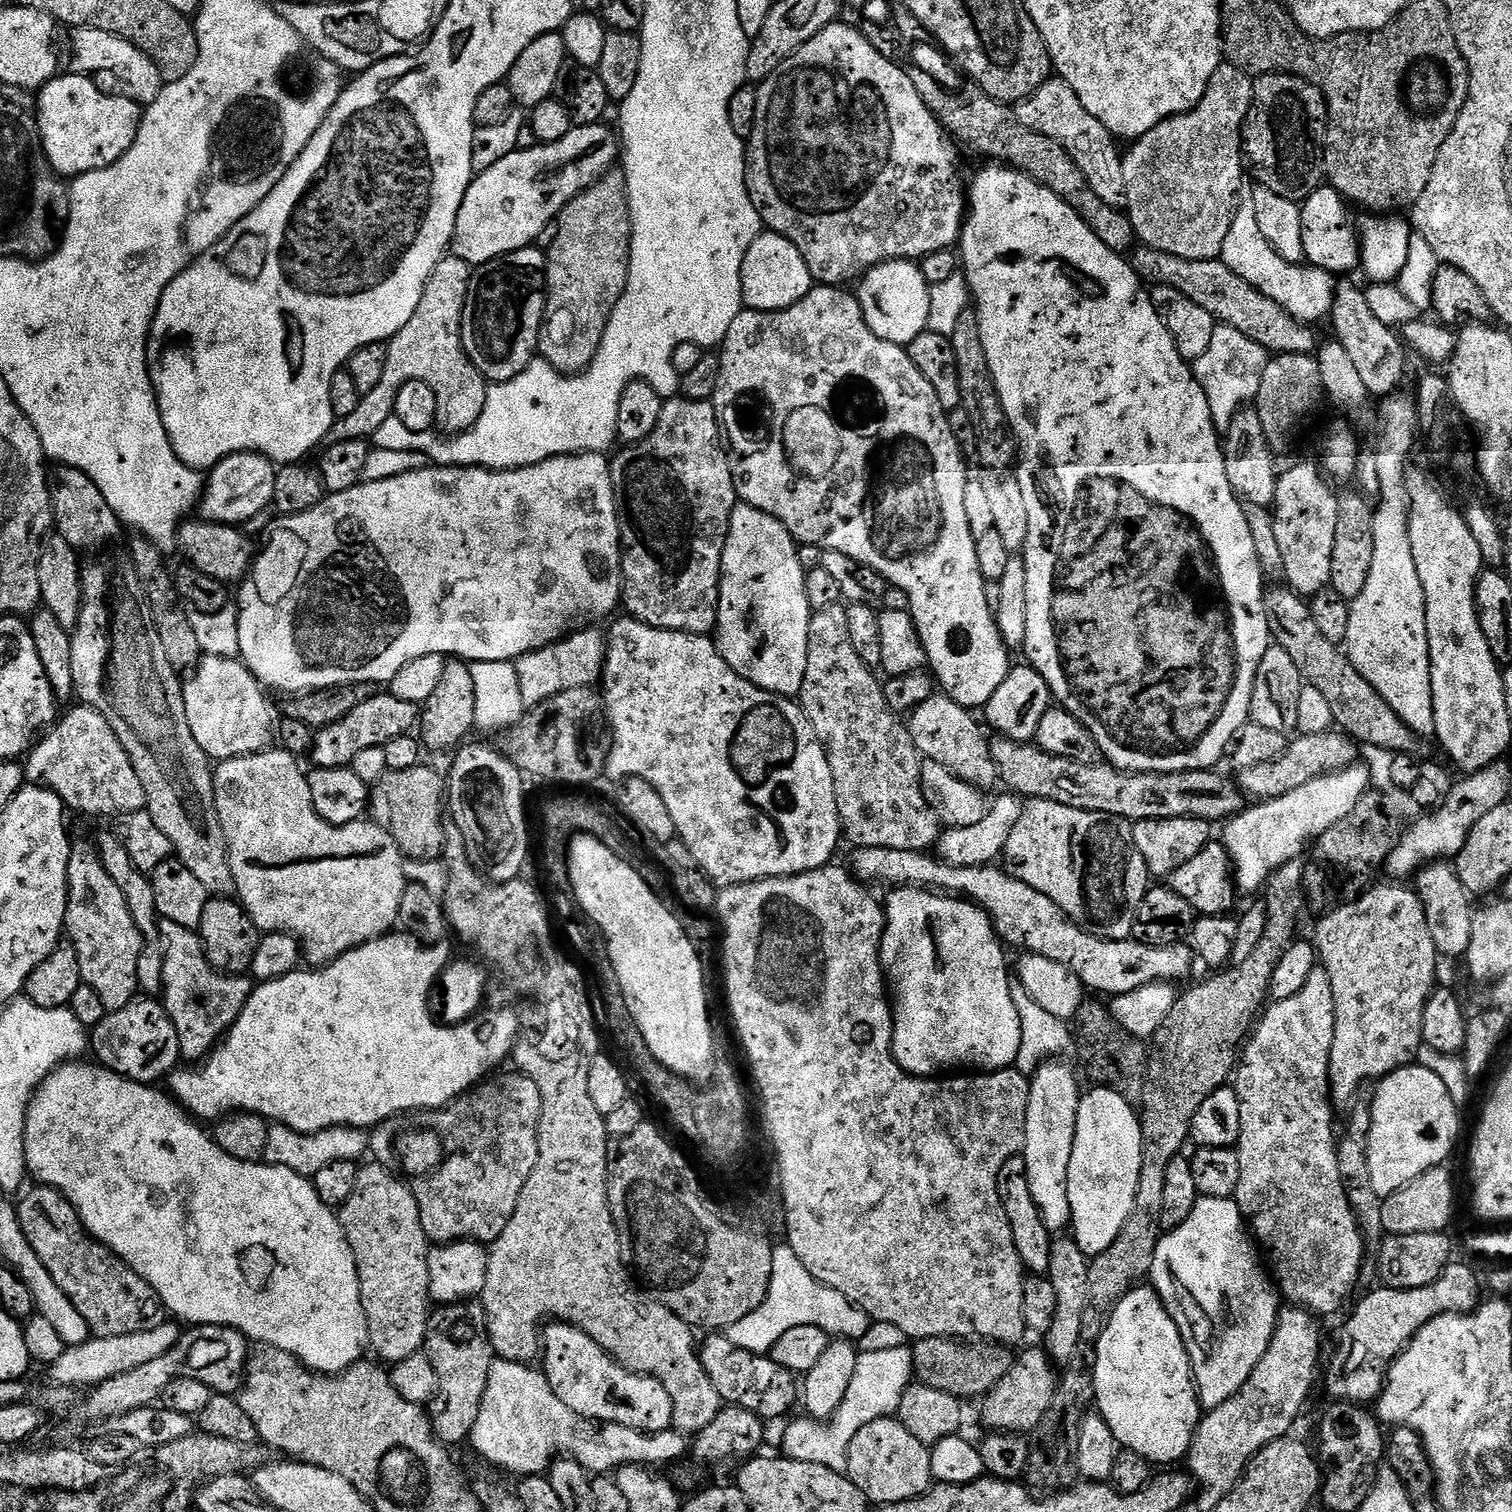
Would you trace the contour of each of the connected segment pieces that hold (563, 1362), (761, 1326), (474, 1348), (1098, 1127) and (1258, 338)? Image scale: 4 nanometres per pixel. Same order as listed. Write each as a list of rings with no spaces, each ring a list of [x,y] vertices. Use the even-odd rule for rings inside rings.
[[[552,1322],[542,1332],[542,1371],[550,1382],[550,1390],[574,1410],[574,1414],[584,1416],[588,1420],[605,1420],[608,1424],[621,1424],[630,1426],[634,1430],[643,1432],[657,1432],[672,1427],[672,1403],[670,1394],[666,1394],[666,1386],[658,1382],[652,1376],[643,1376],[637,1372],[626,1370],[615,1360],[594,1338],[590,1338],[582,1330],[578,1330],[573,1324]]]
[[[776,1246],[773,1247],[772,1253],[774,1266],[768,1293],[750,1315],[727,1328],[726,1335],[730,1338],[730,1342],[734,1342],[734,1346],[742,1350],[768,1354],[778,1342],[778,1338],[782,1338],[782,1334],[786,1334],[786,1330],[794,1326],[818,1326],[825,1330],[842,1327],[845,1305],[838,1290],[815,1280],[810,1270],[802,1266],[798,1254],[794,1254],[792,1248]]]
[[[461,1302],[458,1304],[439,1305],[429,1315],[426,1326],[426,1338],[422,1349],[424,1355],[430,1358],[430,1366],[436,1375],[436,1395],[427,1405],[428,1419],[432,1422],[432,1431],[445,1444],[460,1444],[471,1437],[474,1422],[478,1420],[478,1410],[482,1408],[482,1394],[486,1392],[486,1382],[490,1376],[492,1361],[497,1359],[496,1351],[492,1349],[488,1323],[484,1317],[484,1308],[479,1302]]]
[[[1092,1086],[1081,1095],[1078,1106],[1078,1122],[1074,1134],[1074,1154],[1070,1154],[1070,1210],[1074,1221],[1076,1245],[1091,1258],[1102,1254],[1118,1238],[1130,1209],[1134,1206],[1134,1194],[1138,1190],[1138,1174],[1142,1170],[1142,1130],[1137,1109],[1122,1094],[1109,1088]]]
[[[1143,246],[1131,253],[1130,263],[1141,281],[1155,286],[1165,284],[1190,298],[1190,302],[1198,302],[1206,314],[1210,314],[1221,325],[1238,330],[1238,334],[1246,334],[1250,342],[1258,342],[1269,354],[1302,354],[1315,353],[1318,348],[1316,328],[1296,320],[1273,298],[1256,289],[1230,270],[1220,258],[1214,260],[1191,260],[1190,258],[1174,258],[1174,254],[1166,254],[1162,250],[1154,250]]]

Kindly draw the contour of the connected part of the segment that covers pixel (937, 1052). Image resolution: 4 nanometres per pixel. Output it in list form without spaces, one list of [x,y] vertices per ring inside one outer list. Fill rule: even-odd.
[[[900,886],[888,896],[884,909],[884,936],[880,939],[880,965],[884,967],[887,987],[892,1005],[892,1056],[911,1076],[936,1078],[953,1070],[979,1070],[999,1072],[1013,1067],[1018,1058],[1018,1046],[1022,1046],[1022,1026],[1018,1022],[1018,1010],[1014,1010],[1014,998],[1010,998],[1010,964],[1004,961],[1005,945],[996,934],[992,919],[977,904],[951,894],[937,894],[926,888]]]

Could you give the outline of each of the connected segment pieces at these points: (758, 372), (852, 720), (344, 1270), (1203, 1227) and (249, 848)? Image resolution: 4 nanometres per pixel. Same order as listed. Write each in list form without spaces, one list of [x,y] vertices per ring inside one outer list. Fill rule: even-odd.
[[[814,286],[806,298],[794,302],[794,306],[783,308],[781,312],[741,310],[738,318],[730,322],[730,330],[718,348],[718,390],[714,390],[711,402],[720,419],[720,431],[724,437],[724,447],[728,450],[736,495],[743,503],[773,516],[800,544],[813,544],[825,552],[850,554],[854,562],[862,562],[872,570],[878,570],[889,585],[904,590],[909,599],[908,611],[912,614],[912,621],[926,650],[927,667],[939,691],[958,702],[958,706],[969,710],[983,709],[990,698],[994,698],[994,690],[1006,682],[1010,671],[1010,649],[1004,645],[996,625],[995,611],[986,602],[986,581],[982,570],[978,570],[976,539],[966,518],[965,491],[970,479],[968,468],[964,465],[966,457],[950,430],[948,413],[944,411],[942,402],[938,402],[934,386],[922,378],[922,370],[918,370],[918,366],[914,366],[908,357],[907,347],[895,340],[883,340],[872,333],[870,326],[866,326],[859,299],[853,293],[851,296],[844,291],[848,290],[840,286]]]
[[[843,603],[813,612],[808,635],[806,678],[798,703],[810,718],[828,755],[830,774],[834,774],[834,794],[843,835],[856,848],[893,848],[911,852],[928,852],[939,838],[942,825],[928,805],[920,785],[920,751],[908,733],[908,725],[886,702],[884,684],[876,681],[877,673],[858,658],[846,623]]]
[[[65,1062],[53,1069],[37,1086],[28,1104],[24,1132],[27,1175],[31,1179],[33,1176],[37,1185],[61,1192],[79,1214],[85,1232],[98,1243],[107,1246],[118,1258],[122,1258],[122,1262],[129,1264],[156,1291],[161,1305],[167,1311],[169,1308],[177,1316],[177,1321],[185,1320],[184,1324],[188,1326],[217,1324],[236,1328],[257,1345],[286,1350],[286,1354],[290,1354],[313,1372],[339,1374],[356,1364],[369,1347],[368,1323],[360,1301],[358,1270],[339,1215],[328,1208],[322,1198],[318,1198],[311,1179],[294,1174],[294,1170],[286,1170],[286,1166],[274,1166],[267,1162],[251,1164],[238,1158],[230,1158],[230,1154],[222,1151],[215,1139],[209,1133],[207,1136],[200,1129],[203,1127],[167,1091],[159,1092],[159,1087],[128,1080],[96,1062],[80,1063],[84,1062]]]
[[[1200,1196],[1194,1210],[1190,1210],[1190,1218],[1161,1235],[1154,1250],[1150,1284],[1160,1295],[1160,1301],[1182,1334],[1201,1409],[1222,1406],[1226,1398],[1242,1390],[1250,1374],[1254,1374],[1254,1366],[1262,1362],[1262,1354],[1266,1354],[1266,1346],[1270,1346],[1270,1338],[1276,1329],[1276,1317],[1282,1307],[1281,1297],[1262,1263],[1261,1253],[1235,1199]]]
[[[265,750],[249,756],[235,756],[229,760],[219,761],[214,768],[214,798],[218,810],[218,822],[222,822],[222,834],[226,834],[228,865],[236,883],[234,892],[239,903],[243,904],[245,910],[248,911],[248,917],[256,924],[261,933],[284,932],[287,936],[292,936],[300,942],[303,959],[307,963],[308,960],[312,963],[309,965],[331,964],[332,961],[342,954],[346,954],[351,948],[365,944],[368,940],[376,940],[379,936],[387,936],[397,927],[400,918],[400,903],[406,883],[404,879],[405,857],[402,855],[400,847],[394,842],[392,835],[367,819],[361,818],[346,826],[334,826],[323,820],[312,805],[308,777],[305,769],[300,769],[301,761],[289,752],[272,751]]]

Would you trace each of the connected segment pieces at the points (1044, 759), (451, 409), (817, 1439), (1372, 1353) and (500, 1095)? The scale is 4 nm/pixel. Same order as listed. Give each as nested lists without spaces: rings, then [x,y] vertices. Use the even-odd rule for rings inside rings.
[[[997,735],[989,743],[988,749],[990,754],[994,758],[994,766],[998,770],[1000,780],[1003,783],[1008,783],[1013,793],[1019,794],[1024,798],[1031,798],[1033,800],[1053,800],[1058,802],[1062,806],[1074,806],[1074,810],[1090,810],[1091,812],[1097,812],[1098,814],[1110,814],[1111,816],[1117,816],[1123,820],[1129,822],[1135,822],[1137,820],[1157,820],[1158,818],[1198,818],[1199,820],[1207,820],[1209,822],[1227,821],[1229,818],[1236,815],[1237,812],[1243,812],[1246,807],[1246,796],[1237,787],[1237,781],[1230,778],[1227,780],[1224,776],[1219,776],[1219,771],[1205,770],[1199,772],[1198,770],[1190,770],[1189,772],[1119,772],[1117,768],[1112,767],[1107,762],[1097,762],[1095,764],[1083,764],[1082,762],[1070,762],[1070,758],[1058,758],[1057,756],[1051,756],[1037,748],[1035,743],[1029,742],[1027,744],[1018,744],[1014,740],[1007,740],[1006,737]]]
[[[451,254],[443,256],[438,266],[434,266],[422,290],[418,310],[414,310],[410,322],[406,322],[406,326],[402,326],[402,330],[387,341],[387,379],[426,382],[426,386],[434,390],[434,398],[438,398],[436,423],[439,431],[448,438],[470,430],[474,422],[482,418],[490,387],[489,381],[476,369],[474,362],[470,362],[460,333],[462,310],[473,271],[473,265],[462,258]]]
[[[911,1347],[861,1351],[854,1366],[854,1382],[850,1382],[850,1390],[846,1390],[842,1406],[838,1406],[838,1410],[826,1422],[790,1425],[784,1436],[783,1455],[789,1460],[814,1462],[814,1466],[826,1466],[826,1470],[847,1473],[848,1451],[850,1442],[854,1442],[854,1434],[858,1434],[862,1426],[870,1426],[870,1422],[895,1417],[900,1410],[902,1394],[906,1394],[913,1380]]]
[[[1449,1263],[1444,1273],[1430,1286],[1414,1290],[1394,1290],[1380,1286],[1377,1292],[1357,1302],[1352,1317],[1340,1328],[1340,1337],[1336,1340],[1336,1357],[1329,1362],[1328,1369],[1322,1372],[1322,1384],[1324,1380],[1324,1388],[1332,1395],[1333,1401],[1368,1406],[1379,1400],[1392,1361],[1407,1348],[1418,1330],[1426,1326],[1426,1322],[1447,1312],[1470,1312],[1476,1307],[1482,1296],[1476,1272],[1464,1264],[1456,1263]]]
[[[519,1070],[511,1071],[501,1071],[481,1080],[475,1088],[468,1089],[457,1100],[431,1113],[431,1127],[438,1130],[445,1156],[435,1172],[413,1179],[410,1187],[418,1202],[422,1230],[433,1245],[449,1244],[455,1240],[476,1240],[491,1246],[500,1237],[502,1230],[506,1230],[506,1222],[510,1222],[510,1217],[514,1215],[514,1206],[518,1206],[526,1178],[534,1174],[534,1162],[538,1162],[542,1098],[538,1094],[538,1086],[534,1086],[529,1076]]]

